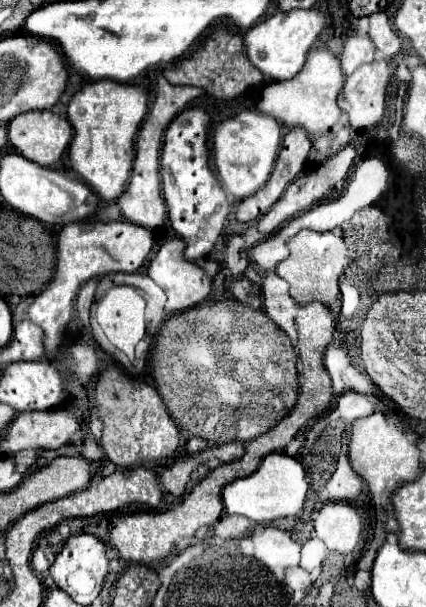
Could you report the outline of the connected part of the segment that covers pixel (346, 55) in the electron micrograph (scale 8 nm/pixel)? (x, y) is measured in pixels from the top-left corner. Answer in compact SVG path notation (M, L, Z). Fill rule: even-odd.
M351 36L351 38L345 42L343 52L341 52L341 56L339 56L343 74L349 76L357 66L367 64L367 62L373 62L375 56L377 56L375 46L373 46L373 42L371 42L367 36Z

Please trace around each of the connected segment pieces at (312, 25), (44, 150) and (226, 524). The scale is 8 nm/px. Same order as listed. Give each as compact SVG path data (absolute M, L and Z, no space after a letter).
M293 10L277 12L275 16L255 24L243 34L243 48L249 62L271 80L289 80L305 64L305 56L325 26L323 14L317 10Z
M35 110L35 112L25 112L9 122L9 142L17 148L19 154L29 158L31 162L37 162L39 166L51 166L55 164L61 154L67 150L71 138L73 138L73 128L67 118L57 116L49 110Z
M221 516L215 524L215 534L219 538L231 540L231 538L243 538L249 532L249 520L245 520L243 516Z

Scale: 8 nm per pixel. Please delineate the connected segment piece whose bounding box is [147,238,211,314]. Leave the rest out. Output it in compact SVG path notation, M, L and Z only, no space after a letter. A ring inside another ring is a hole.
M173 238L173 240L165 242L165 244L159 248L157 256L151 260L151 264L149 264L149 268L147 268L149 276L151 276L151 278L165 290L165 294L167 294L165 310L167 310L169 314L177 314L177 312L183 312L183 310L187 310L187 308L193 308L195 304L201 304L201 302L209 296L209 292L211 292L211 278L209 278L197 264L185 260L183 252L185 252L185 242L183 242L181 238Z

